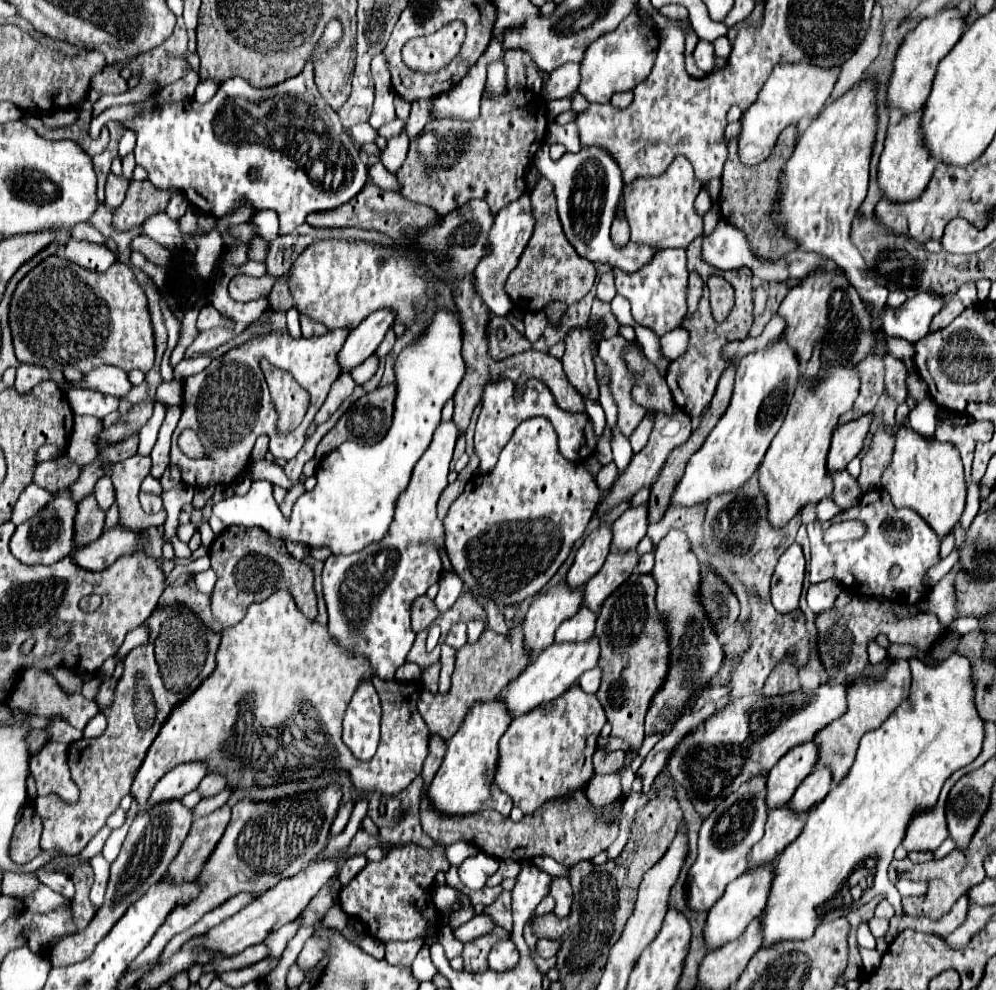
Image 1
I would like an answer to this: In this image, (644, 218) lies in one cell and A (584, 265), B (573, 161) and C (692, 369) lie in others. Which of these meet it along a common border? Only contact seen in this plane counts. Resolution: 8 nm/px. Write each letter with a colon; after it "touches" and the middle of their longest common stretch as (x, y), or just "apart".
A: apart
B: touches (644, 243)
C: touches (693, 240)

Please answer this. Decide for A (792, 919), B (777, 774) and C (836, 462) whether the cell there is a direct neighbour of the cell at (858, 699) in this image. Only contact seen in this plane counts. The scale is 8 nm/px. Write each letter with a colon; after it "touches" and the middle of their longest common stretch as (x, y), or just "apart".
A: touches (880, 724)
B: touches (816, 753)
C: apart

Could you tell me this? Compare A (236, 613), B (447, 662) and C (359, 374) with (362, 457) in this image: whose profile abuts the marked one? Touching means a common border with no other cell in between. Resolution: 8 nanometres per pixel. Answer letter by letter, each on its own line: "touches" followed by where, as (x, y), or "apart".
A: touches (257, 526)
B: apart
C: apart

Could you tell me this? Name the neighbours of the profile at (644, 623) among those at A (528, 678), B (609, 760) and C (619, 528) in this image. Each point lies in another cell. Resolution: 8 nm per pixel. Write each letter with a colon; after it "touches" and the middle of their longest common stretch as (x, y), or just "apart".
A: touches (599, 649)
B: touches (623, 759)
C: apart

